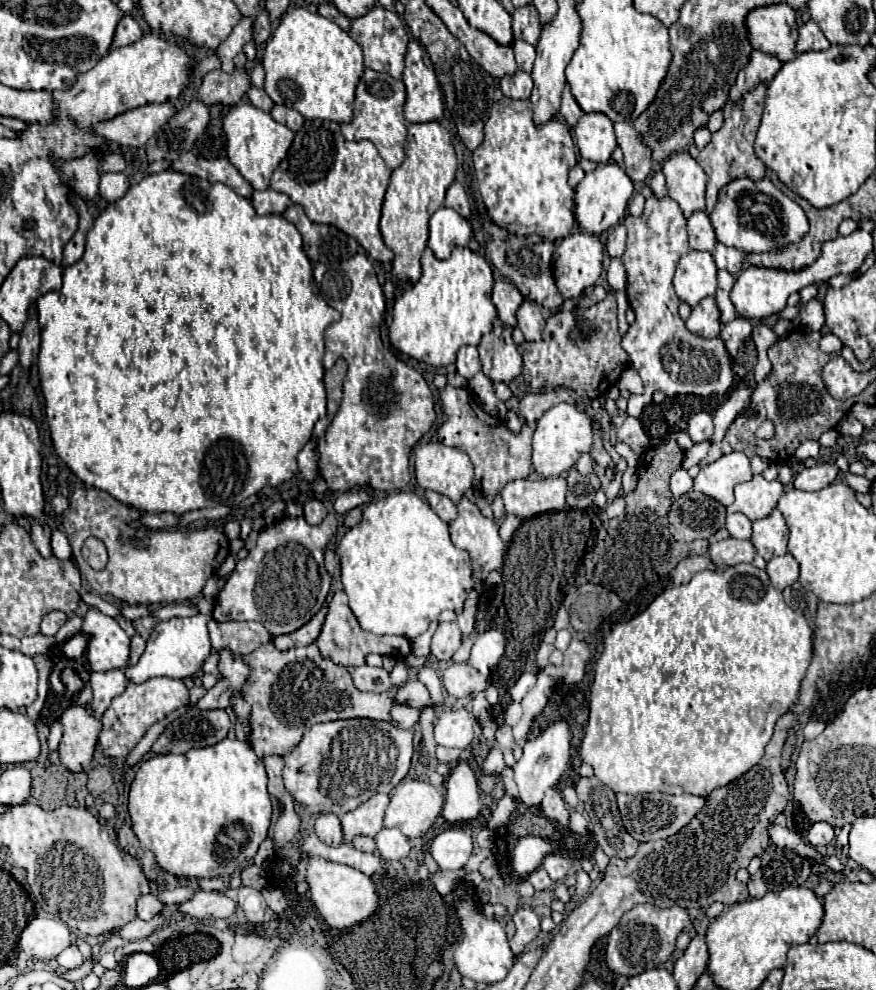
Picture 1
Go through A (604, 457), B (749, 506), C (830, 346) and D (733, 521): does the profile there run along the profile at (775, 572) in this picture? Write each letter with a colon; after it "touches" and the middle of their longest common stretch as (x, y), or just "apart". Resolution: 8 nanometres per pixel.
A: apart
B: apart
C: apart
D: apart

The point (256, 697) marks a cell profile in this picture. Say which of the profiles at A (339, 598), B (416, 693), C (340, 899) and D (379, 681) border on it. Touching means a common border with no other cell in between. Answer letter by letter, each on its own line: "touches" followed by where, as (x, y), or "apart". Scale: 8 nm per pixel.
A: touches (329, 657)
B: touches (396, 696)
C: apart
D: touches (364, 690)

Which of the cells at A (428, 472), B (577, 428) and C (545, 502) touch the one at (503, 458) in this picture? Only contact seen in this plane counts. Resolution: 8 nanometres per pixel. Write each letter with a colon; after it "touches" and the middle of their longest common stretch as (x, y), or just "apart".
A: touches (461, 450)
B: touches (531, 450)
C: touches (514, 480)

